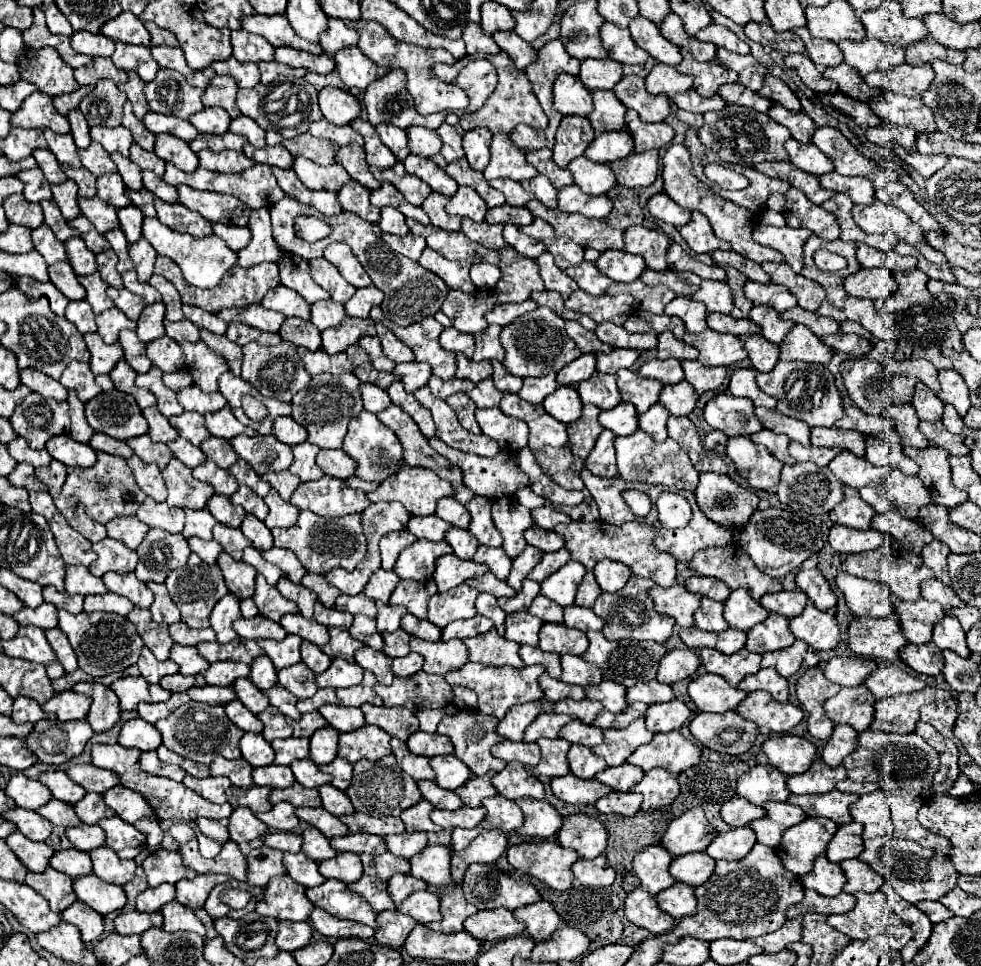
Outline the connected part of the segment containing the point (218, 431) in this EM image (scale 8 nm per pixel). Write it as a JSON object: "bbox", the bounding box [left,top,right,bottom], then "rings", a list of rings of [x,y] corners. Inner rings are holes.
{"bbox":[205,406,257,440],"rings":[[[225,406],[225,408],[217,410],[217,412],[207,412],[207,414],[205,414],[205,428],[209,430],[209,434],[219,436],[219,438],[225,438],[225,440],[231,440],[231,438],[235,438],[235,436],[239,436],[239,434],[247,434],[247,436],[257,434],[255,430],[243,426],[243,424],[231,414],[231,408],[229,408],[229,406]]]}

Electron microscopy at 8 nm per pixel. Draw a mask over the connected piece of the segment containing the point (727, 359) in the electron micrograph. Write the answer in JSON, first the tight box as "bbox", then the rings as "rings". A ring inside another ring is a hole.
{"bbox":[683,328,747,366],"rings":[[[705,328],[701,334],[685,332],[683,340],[699,350],[699,362],[705,366],[731,366],[747,358],[747,350],[735,334],[719,334]]]}

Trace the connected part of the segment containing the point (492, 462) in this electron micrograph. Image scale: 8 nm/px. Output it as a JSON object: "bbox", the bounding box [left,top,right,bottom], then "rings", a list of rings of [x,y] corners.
{"bbox":[431,436,529,498],"rings":[[[433,436],[431,440],[431,446],[445,458],[451,458],[451,462],[459,462],[461,470],[463,470],[463,476],[465,476],[465,486],[477,494],[477,496],[485,496],[485,498],[501,498],[501,496],[511,496],[515,494],[517,490],[529,486],[529,476],[519,468],[517,460],[515,460],[515,454],[509,454],[509,452],[499,452],[495,458],[483,458],[483,456],[475,456],[475,454],[465,454],[461,450],[455,450],[455,448],[449,448],[443,440],[439,440],[437,436]]]}

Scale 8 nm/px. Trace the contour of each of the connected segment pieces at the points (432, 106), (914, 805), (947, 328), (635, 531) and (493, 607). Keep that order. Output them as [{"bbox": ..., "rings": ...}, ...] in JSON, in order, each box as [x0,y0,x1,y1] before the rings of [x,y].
[{"bbox":[347,20,469,114],"rings":[[[355,20],[355,22],[347,22],[349,26],[355,26],[355,30],[359,32],[359,42],[357,46],[361,48],[361,52],[371,58],[375,64],[379,66],[385,66],[385,68],[403,68],[409,76],[409,94],[413,96],[413,102],[415,102],[415,110],[419,114],[433,114],[433,112],[449,112],[449,110],[465,110],[469,106],[469,100],[467,100],[467,94],[453,86],[453,84],[447,84],[447,82],[441,82],[435,74],[433,74],[433,66],[443,62],[443,64],[449,64],[449,62],[455,62],[455,58],[451,56],[451,52],[443,50],[443,48],[437,48],[437,50],[429,50],[429,48],[423,48],[423,46],[417,46],[417,44],[409,44],[409,42],[399,42],[395,40],[379,22],[373,22],[373,20]]]},{"bbox":[843,730,952,855],"rings":[[[863,730],[857,736],[857,748],[843,760],[843,766],[847,768],[847,774],[851,780],[879,784],[891,808],[895,838],[915,840],[917,844],[925,848],[933,848],[935,852],[949,855],[952,846],[950,842],[947,842],[947,838],[925,830],[917,820],[917,810],[923,806],[923,802],[927,802],[927,798],[931,798],[933,774],[939,768],[939,754],[919,734],[911,732],[901,736],[901,734],[889,734],[889,732]]]},{"bbox":[885,268,963,370],"rings":[[[913,268],[909,272],[893,272],[897,278],[897,290],[887,298],[885,314],[891,316],[893,320],[893,332],[897,344],[903,348],[905,358],[923,358],[935,364],[937,370],[951,368],[951,362],[939,354],[941,348],[951,348],[951,350],[963,350],[961,344],[961,332],[955,328],[955,320],[931,298],[927,290],[927,274],[921,272],[919,268]]]},{"bbox":[555,522,677,586],"rings":[[[569,522],[563,526],[557,526],[555,532],[559,532],[565,538],[565,548],[571,552],[571,558],[575,562],[581,562],[587,570],[593,570],[593,566],[603,560],[617,560],[623,562],[631,568],[635,576],[651,578],[659,586],[673,586],[675,584],[675,570],[677,570],[677,560],[673,554],[665,554],[655,550],[653,538],[655,532],[651,526],[643,526],[639,522],[627,522],[623,526],[611,526],[605,522]]]},{"bbox":[475,592,507,636],"rings":[[[483,592],[483,594],[477,596],[477,604],[475,604],[475,606],[477,606],[477,612],[479,612],[481,616],[487,616],[487,618],[493,620],[497,632],[503,636],[503,634],[505,634],[505,616],[507,616],[507,614],[499,608],[497,598]]]}]

